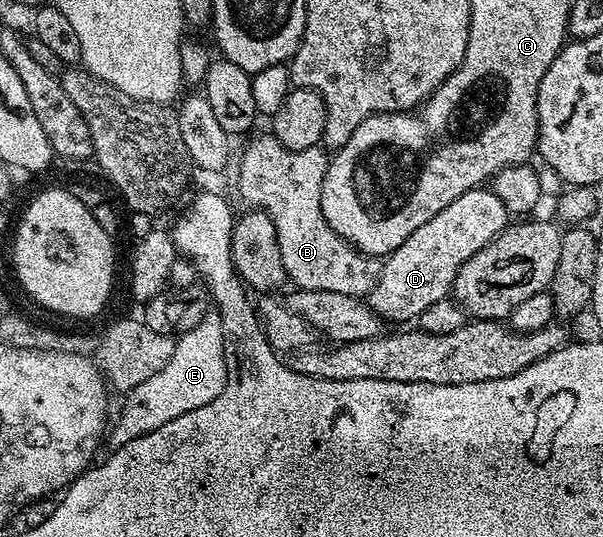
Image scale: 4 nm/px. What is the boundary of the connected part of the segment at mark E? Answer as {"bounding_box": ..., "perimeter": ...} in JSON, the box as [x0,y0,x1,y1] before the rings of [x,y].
{"bounding_box":[106,309,229,449],"perimeter":[[[211,309],[197,325],[193,325],[193,329],[175,339],[173,357],[169,357],[165,369],[153,373],[149,381],[141,381],[141,385],[126,392],[124,399],[127,400],[106,432],[106,446],[108,443],[111,449],[124,447],[145,433],[153,433],[153,429],[161,429],[165,421],[173,421],[173,417],[181,417],[181,413],[209,405],[209,401],[213,401],[226,385],[228,370],[229,343],[223,334],[218,310]]]}

